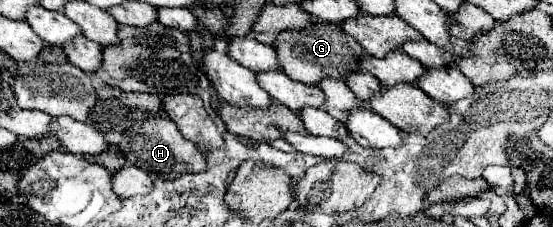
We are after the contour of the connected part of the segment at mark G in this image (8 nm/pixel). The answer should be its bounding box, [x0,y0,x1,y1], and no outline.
[272,19,364,85]

